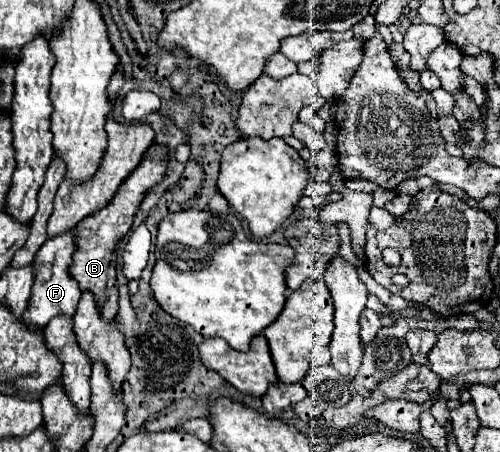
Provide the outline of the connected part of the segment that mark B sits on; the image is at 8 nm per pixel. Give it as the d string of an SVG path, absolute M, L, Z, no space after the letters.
M152 144L146 150L146 156L142 158L142 164L126 178L126 184L122 184L114 196L114 200L102 208L100 212L88 216L76 226L76 252L72 256L72 266L68 268L70 276L78 282L82 292L92 292L96 300L96 308L106 320L114 320L118 312L118 290L116 290L116 246L118 242L128 234L134 214L144 198L144 194L162 180L168 166L168 154L166 148L160 144Z

